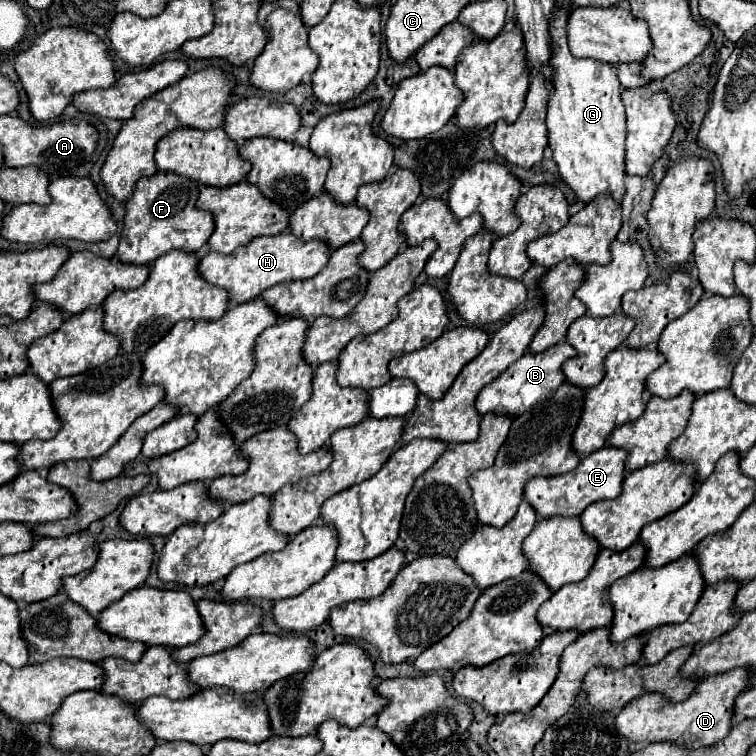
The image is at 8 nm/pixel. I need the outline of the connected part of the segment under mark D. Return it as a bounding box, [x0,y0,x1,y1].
[614,669,750,749]

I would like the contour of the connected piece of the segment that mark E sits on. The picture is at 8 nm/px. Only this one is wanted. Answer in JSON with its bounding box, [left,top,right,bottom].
[524,447,626,519]

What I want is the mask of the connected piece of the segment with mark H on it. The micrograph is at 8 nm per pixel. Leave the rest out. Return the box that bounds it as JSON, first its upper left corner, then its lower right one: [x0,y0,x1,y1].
[198,231,330,305]

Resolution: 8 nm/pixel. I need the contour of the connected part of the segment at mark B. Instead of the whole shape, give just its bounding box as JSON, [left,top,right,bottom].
[474,343,576,415]

